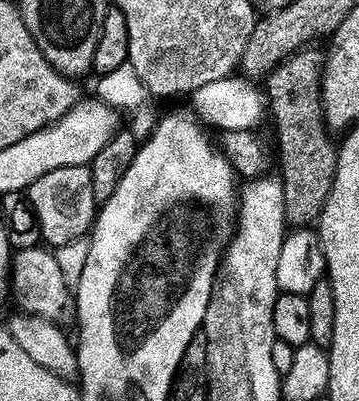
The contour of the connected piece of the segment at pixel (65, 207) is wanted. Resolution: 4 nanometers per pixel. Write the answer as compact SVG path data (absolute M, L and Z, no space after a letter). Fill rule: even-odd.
M75 165L58 167L58 171L46 171L42 179L38 179L26 190L26 195L34 207L34 215L38 215L41 238L49 246L59 247L81 240L96 220L98 199L94 195L92 170L89 166Z

